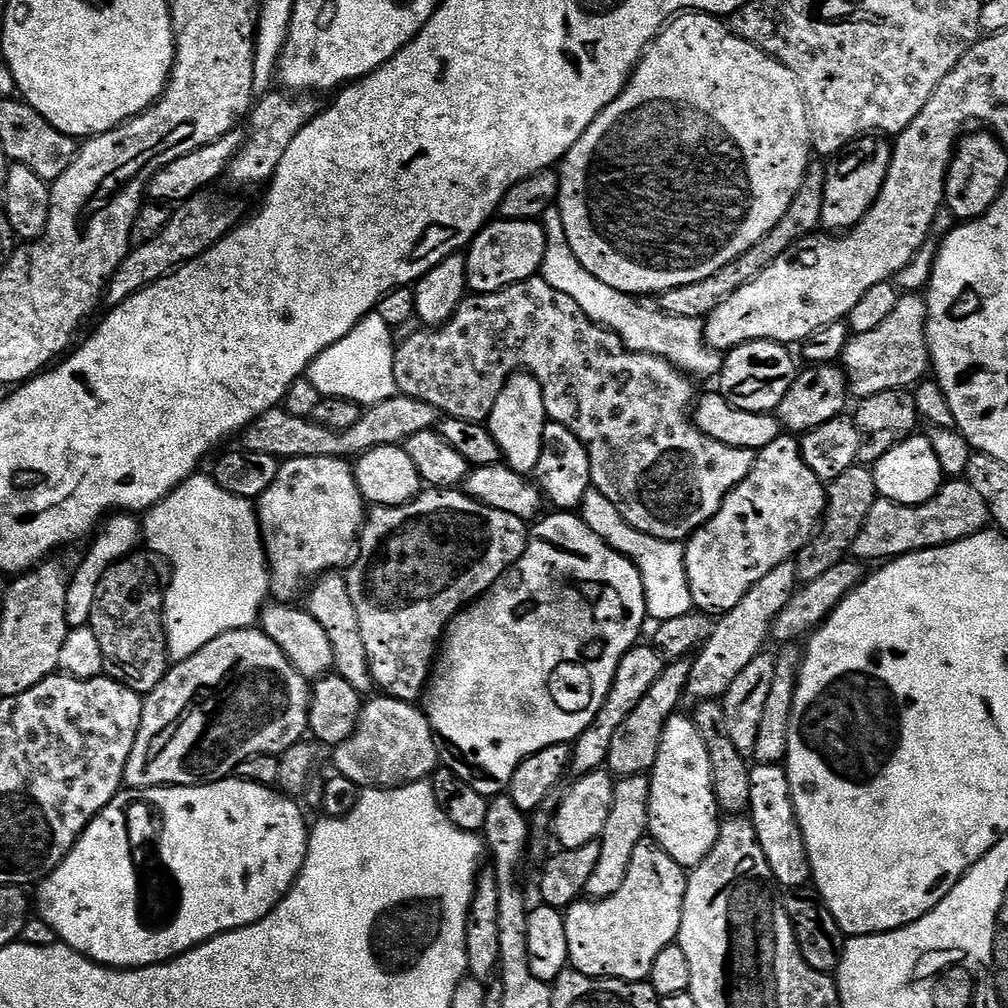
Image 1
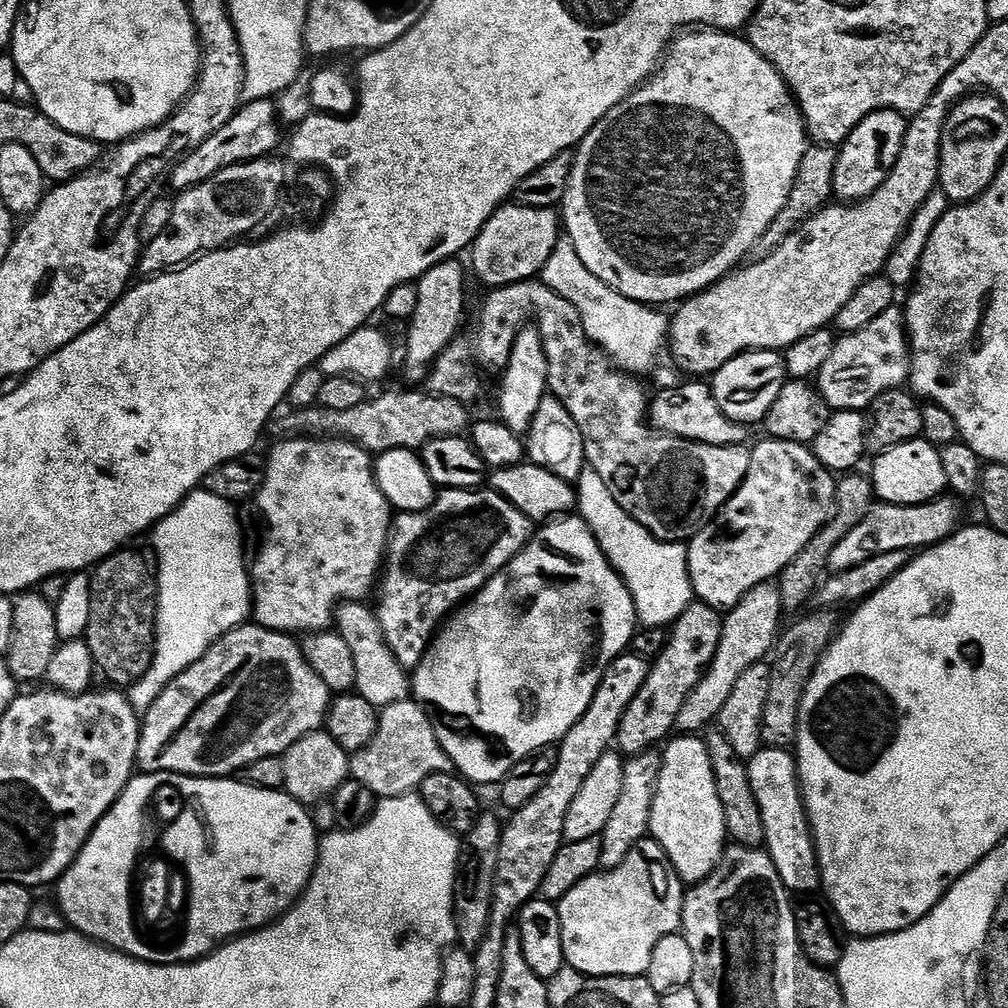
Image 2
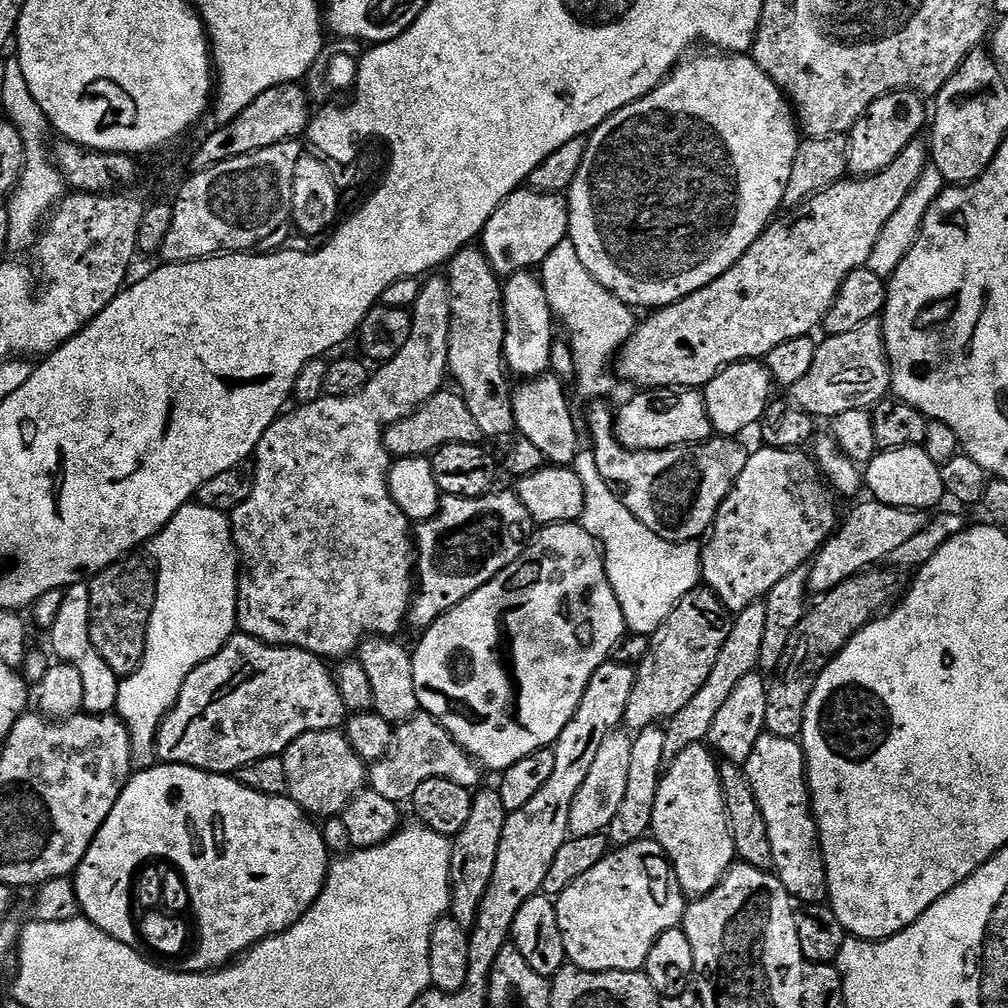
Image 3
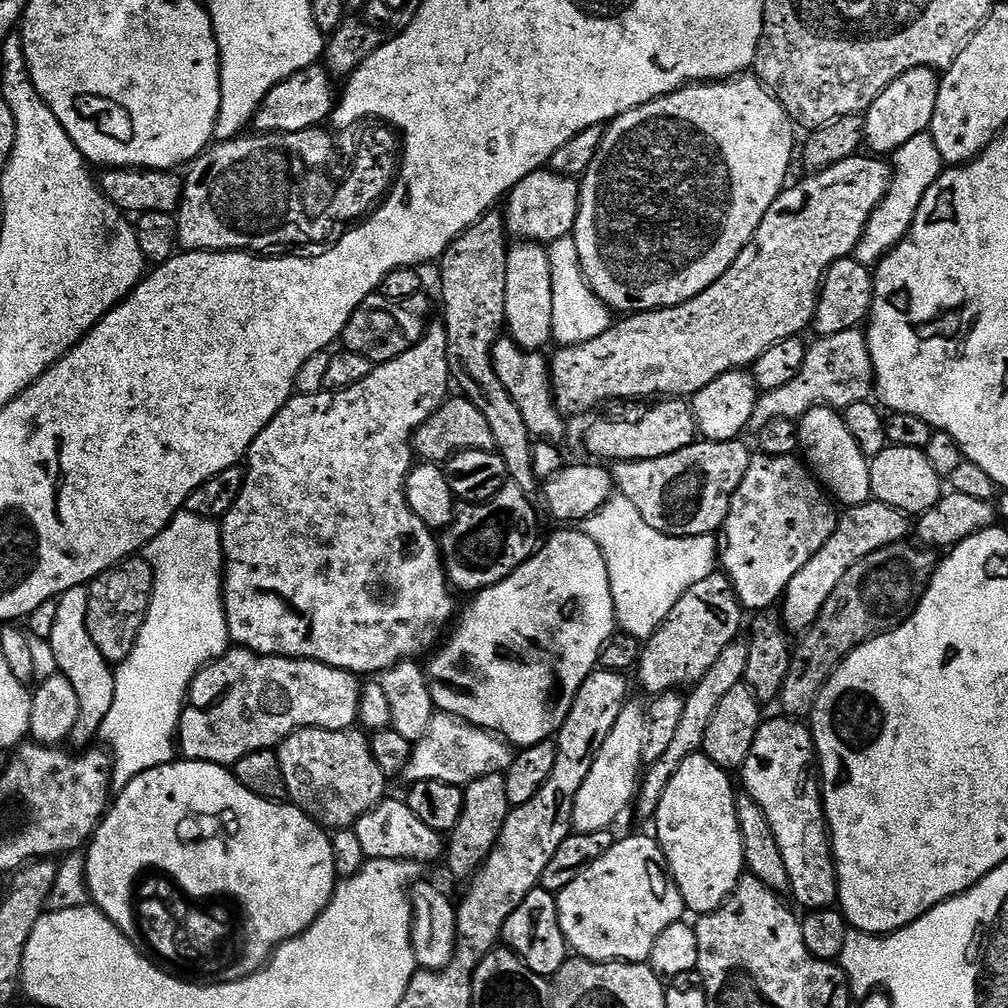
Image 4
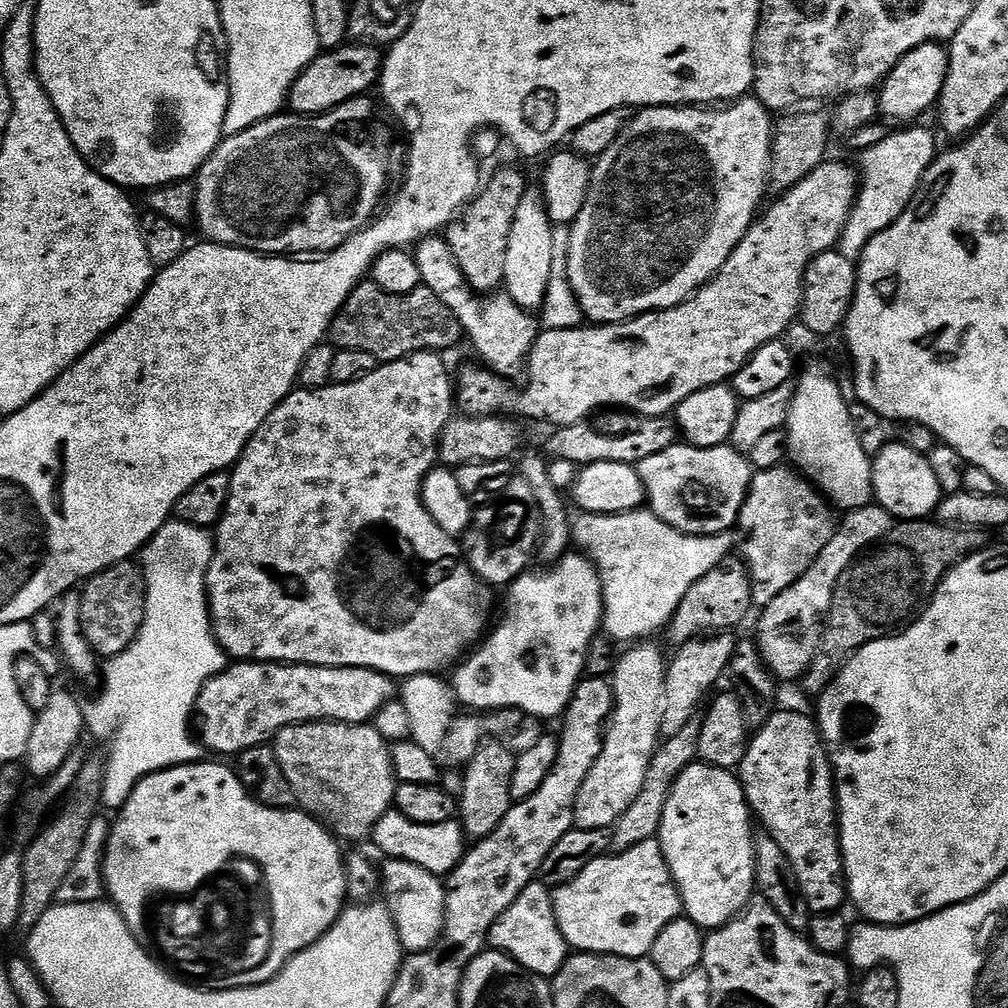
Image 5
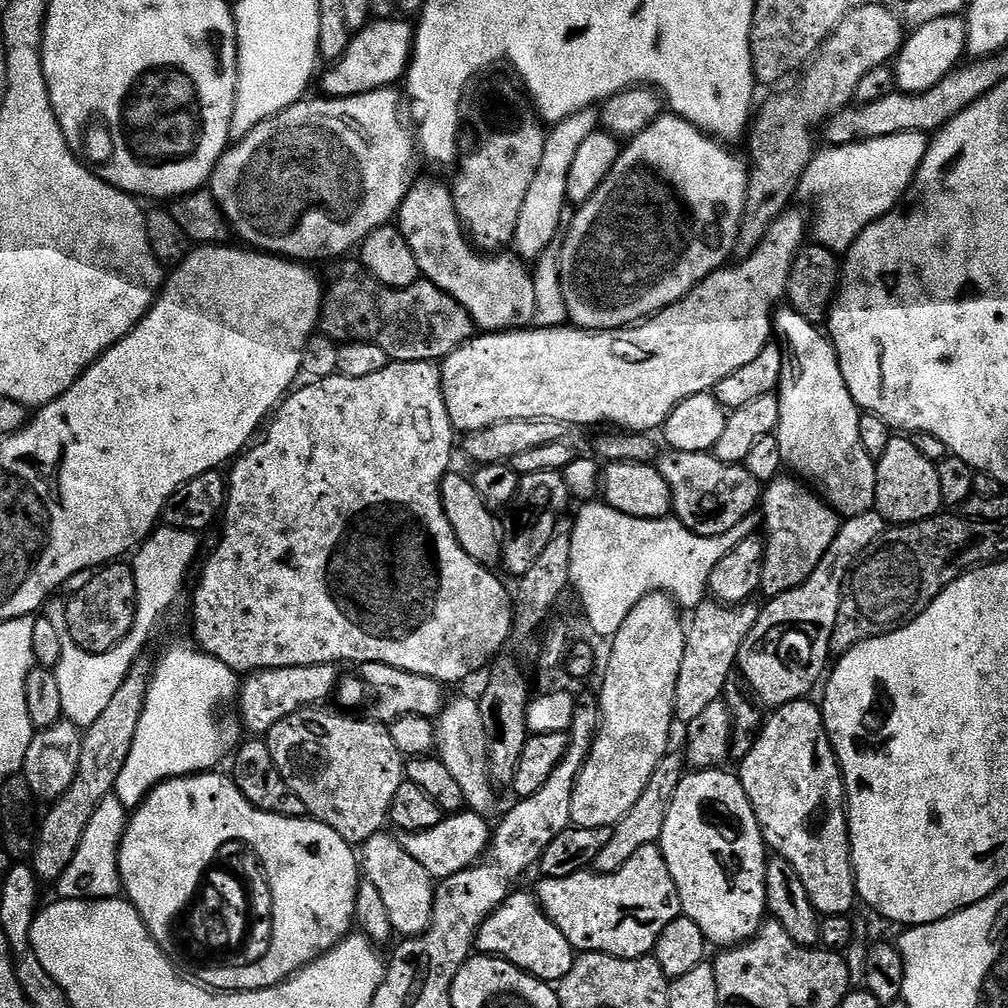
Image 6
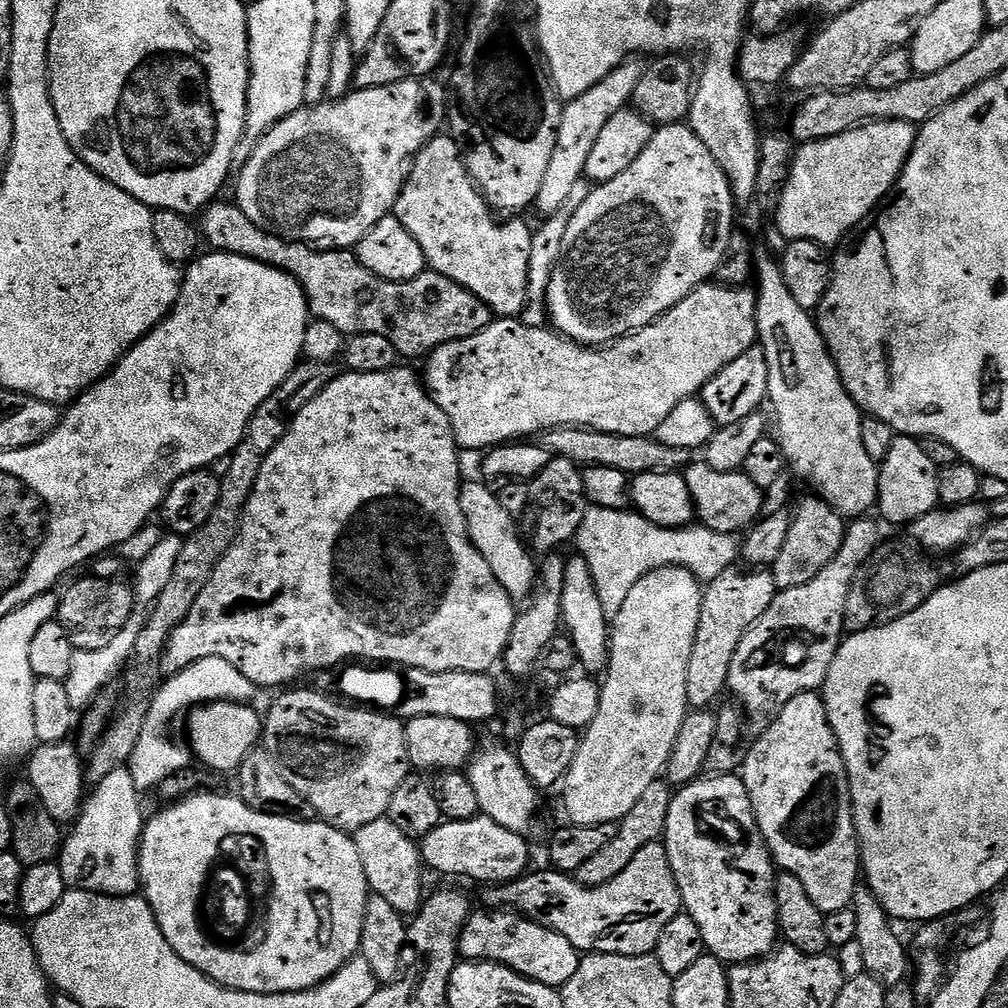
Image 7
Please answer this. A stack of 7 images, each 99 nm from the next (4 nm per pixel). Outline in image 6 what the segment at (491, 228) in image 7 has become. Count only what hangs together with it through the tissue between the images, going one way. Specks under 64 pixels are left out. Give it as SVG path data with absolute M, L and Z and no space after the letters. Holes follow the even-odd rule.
M417 179L400 207L398 227L406 242L410 242L410 250L414 250L421 277L449 292L467 310L481 333L514 332L529 327L535 321L534 282L529 265L516 254L481 254L477 251L460 224L449 185L440 180Z

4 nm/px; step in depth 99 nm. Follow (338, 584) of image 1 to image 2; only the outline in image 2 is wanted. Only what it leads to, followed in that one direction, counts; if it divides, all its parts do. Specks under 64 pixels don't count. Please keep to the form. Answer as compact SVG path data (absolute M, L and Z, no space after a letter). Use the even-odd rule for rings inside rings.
M345 602L337 607L334 624L354 654L355 691L359 696L366 698L366 702L378 710L409 699L409 673L400 665L398 658L394 658L390 646L385 642L375 611L364 602Z

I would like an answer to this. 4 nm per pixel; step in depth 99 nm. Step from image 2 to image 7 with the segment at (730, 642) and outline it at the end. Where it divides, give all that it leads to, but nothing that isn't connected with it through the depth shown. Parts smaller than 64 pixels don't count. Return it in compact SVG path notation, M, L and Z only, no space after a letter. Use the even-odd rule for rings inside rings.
M661 778L650 782L649 788L642 793L642 798L638 798L638 802L634 802L634 810L630 810L630 814L626 814L624 819L619 821L614 842L610 842L610 846L598 850L598 854L594 854L594 858L590 858L582 866L578 866L578 870L574 874L578 883L583 884L585 888L593 888L610 882L610 878L618 878L618 874L622 874L622 870L626 870L626 866L630 866L630 862L634 862L634 854L638 854L638 850L642 850L642 846L657 843L664 835L673 795L673 789L667 779Z

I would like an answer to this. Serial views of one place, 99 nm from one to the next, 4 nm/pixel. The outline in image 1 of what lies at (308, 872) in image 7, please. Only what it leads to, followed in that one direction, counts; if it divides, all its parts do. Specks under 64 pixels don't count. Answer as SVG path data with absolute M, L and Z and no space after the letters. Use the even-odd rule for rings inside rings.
M229 778L216 780L213 784L194 784L191 786L169 786L167 788L146 788L142 796L148 804L128 804L133 793L122 790L114 797L103 810L88 823L88 828L79 838L76 845L66 854L66 858L53 872L48 873L39 881L40 889L34 896L34 912L39 919L54 930L57 941L73 948L95 964L103 964L105 968L145 968L151 964L164 964L173 960L191 948L205 944L224 932L233 932L239 928L250 926L266 914L276 909L276 903L283 900L293 882L304 865L308 853L309 825L304 825L304 816L301 805L295 799L289 798L285 793L266 784L255 784L249 780Z

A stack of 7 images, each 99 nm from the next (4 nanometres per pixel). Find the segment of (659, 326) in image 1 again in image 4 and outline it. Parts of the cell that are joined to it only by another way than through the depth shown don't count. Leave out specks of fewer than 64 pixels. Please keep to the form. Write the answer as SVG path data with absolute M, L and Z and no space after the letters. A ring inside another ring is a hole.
M575 235L563 236L547 245L550 258L550 283L554 290L554 322L552 323L552 340L560 346L585 344L611 328L614 313L607 308L600 298L590 290L582 274L578 258L578 246Z

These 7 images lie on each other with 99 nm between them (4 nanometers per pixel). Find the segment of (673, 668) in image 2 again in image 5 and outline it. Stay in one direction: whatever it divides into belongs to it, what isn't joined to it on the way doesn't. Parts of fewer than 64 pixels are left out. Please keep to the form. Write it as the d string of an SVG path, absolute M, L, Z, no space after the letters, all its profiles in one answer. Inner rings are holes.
M735 555L727 556L718 562L718 566L714 566L714 570L710 570L710 574L702 574L702 578L686 590L678 610L672 616L672 623L667 625L668 640L673 646L679 646L697 638L736 630L732 628L738 627L753 608L752 579L748 566Z

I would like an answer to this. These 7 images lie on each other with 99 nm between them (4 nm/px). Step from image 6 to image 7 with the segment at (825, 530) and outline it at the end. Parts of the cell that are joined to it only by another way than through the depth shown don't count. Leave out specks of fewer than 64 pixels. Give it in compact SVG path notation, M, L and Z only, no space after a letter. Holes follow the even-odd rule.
M815 494L808 497L797 506L792 519L790 534L786 536L786 546L782 546L782 554L770 565L770 571L776 579L777 589L806 586L810 578L818 578L822 570L838 554L844 541L846 531L845 517L839 516L825 500Z

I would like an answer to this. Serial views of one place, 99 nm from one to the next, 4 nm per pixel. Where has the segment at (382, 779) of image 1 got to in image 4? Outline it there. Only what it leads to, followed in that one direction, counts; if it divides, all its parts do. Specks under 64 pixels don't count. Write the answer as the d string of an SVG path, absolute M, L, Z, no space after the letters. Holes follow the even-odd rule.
M438 712L433 715L431 724L424 736L413 745L411 758L404 767L402 776L410 784L432 780L465 787L470 781L476 781L478 777L501 775L506 772L509 766L513 764L515 753L515 749L495 733L467 724L456 716Z

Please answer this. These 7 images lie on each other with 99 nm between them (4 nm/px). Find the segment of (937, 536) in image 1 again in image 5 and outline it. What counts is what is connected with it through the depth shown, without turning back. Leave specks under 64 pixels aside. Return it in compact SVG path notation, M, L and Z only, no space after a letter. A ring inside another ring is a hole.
M875 502L867 504L865 508L851 509L845 516L848 517L845 520L843 517L837 523L834 538L830 538L826 550L818 554L814 566L810 566L810 570L806 570L806 574L802 574L802 578L798 578L794 586L778 594L774 602L763 605L758 647L777 681L799 681L807 672L820 648L820 631L828 613L832 611L834 590L842 574L861 552L878 543L894 526L894 517Z

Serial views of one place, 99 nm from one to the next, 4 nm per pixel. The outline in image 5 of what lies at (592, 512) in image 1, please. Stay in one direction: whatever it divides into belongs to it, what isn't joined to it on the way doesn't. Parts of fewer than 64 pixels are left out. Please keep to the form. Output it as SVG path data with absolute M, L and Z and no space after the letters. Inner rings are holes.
M637 510L634 512L618 512L615 516L593 516L584 514L579 517L574 524L574 544L583 555L587 556L596 566L597 572L600 573L600 581L604 587L604 619L602 628L607 635L611 636L617 642L623 640L632 640L628 642L640 642L645 638L652 638L656 631L663 629L672 623L672 616L678 610L678 606L682 602L682 598L686 594L686 590L690 586L694 586L694 582L698 582L698 578L702 578L702 574L710 574L710 570L714 570L714 566L718 566L718 562L722 562L727 556L733 555L734 540L732 544L731 531L720 532L717 536L687 536L684 532L674 530L674 526L670 526L666 522L662 522L662 518L658 518L651 510Z

